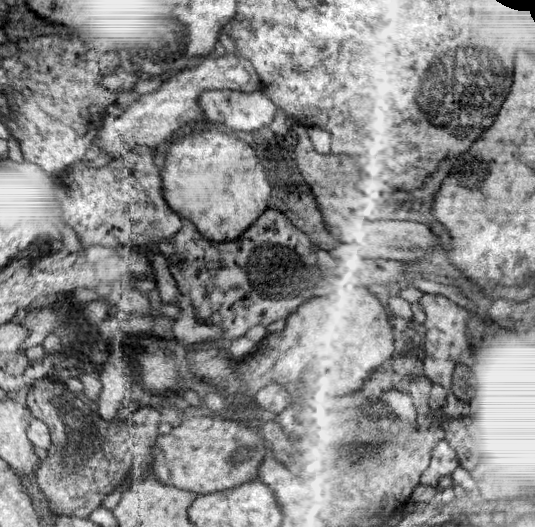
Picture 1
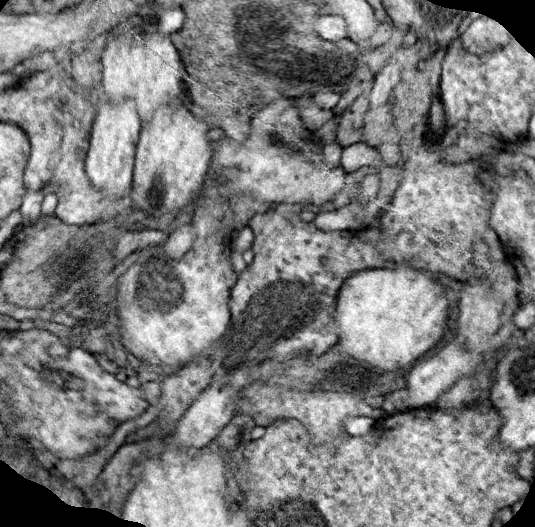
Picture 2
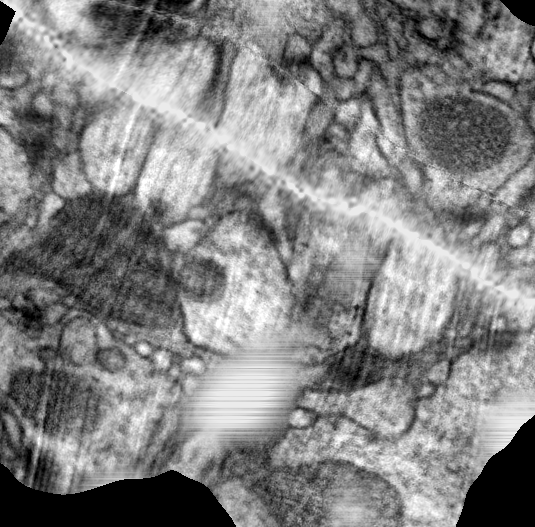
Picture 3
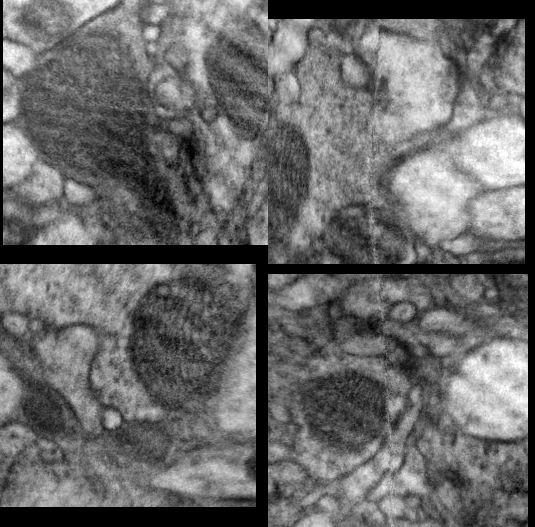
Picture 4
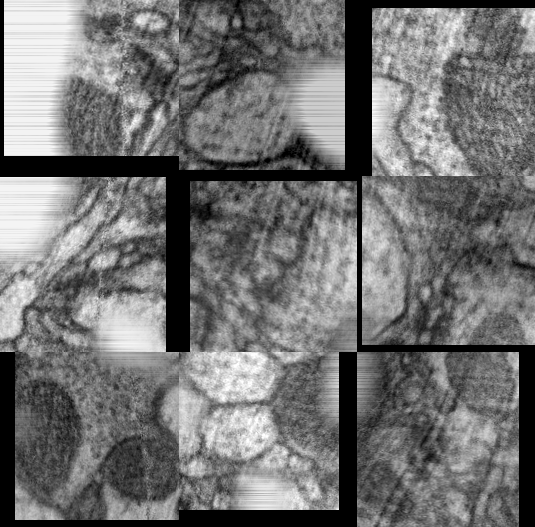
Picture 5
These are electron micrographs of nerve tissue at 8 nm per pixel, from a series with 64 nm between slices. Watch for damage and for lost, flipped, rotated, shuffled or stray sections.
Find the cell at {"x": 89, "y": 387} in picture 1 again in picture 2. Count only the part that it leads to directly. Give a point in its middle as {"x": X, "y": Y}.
{"x": 314, "y": 120}

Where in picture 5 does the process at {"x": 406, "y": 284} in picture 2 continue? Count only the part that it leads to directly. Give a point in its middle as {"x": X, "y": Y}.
{"x": 251, "y": 119}

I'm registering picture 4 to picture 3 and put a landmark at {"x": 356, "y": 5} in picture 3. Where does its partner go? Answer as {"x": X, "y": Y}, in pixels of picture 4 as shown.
{"x": 286, "y": 28}

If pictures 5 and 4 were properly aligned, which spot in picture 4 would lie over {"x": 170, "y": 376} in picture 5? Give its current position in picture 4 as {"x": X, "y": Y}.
{"x": 414, "y": 145}

